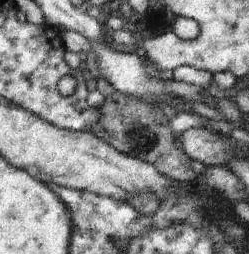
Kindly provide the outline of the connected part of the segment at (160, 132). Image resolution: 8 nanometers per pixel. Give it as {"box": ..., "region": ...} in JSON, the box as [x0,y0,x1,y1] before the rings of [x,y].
{"box":[92,91,198,183],"region":[[[112,91],[102,107],[102,121],[92,127],[92,133],[104,141],[106,145],[114,147],[118,153],[138,157],[140,161],[146,161],[148,165],[154,167],[154,171],[166,179],[176,179],[176,181],[192,181],[196,183],[198,175],[190,169],[190,157],[186,155],[184,147],[176,147],[174,143],[174,133],[168,125],[166,115],[158,105],[148,105],[142,103],[130,95],[122,95],[118,91]]]}

